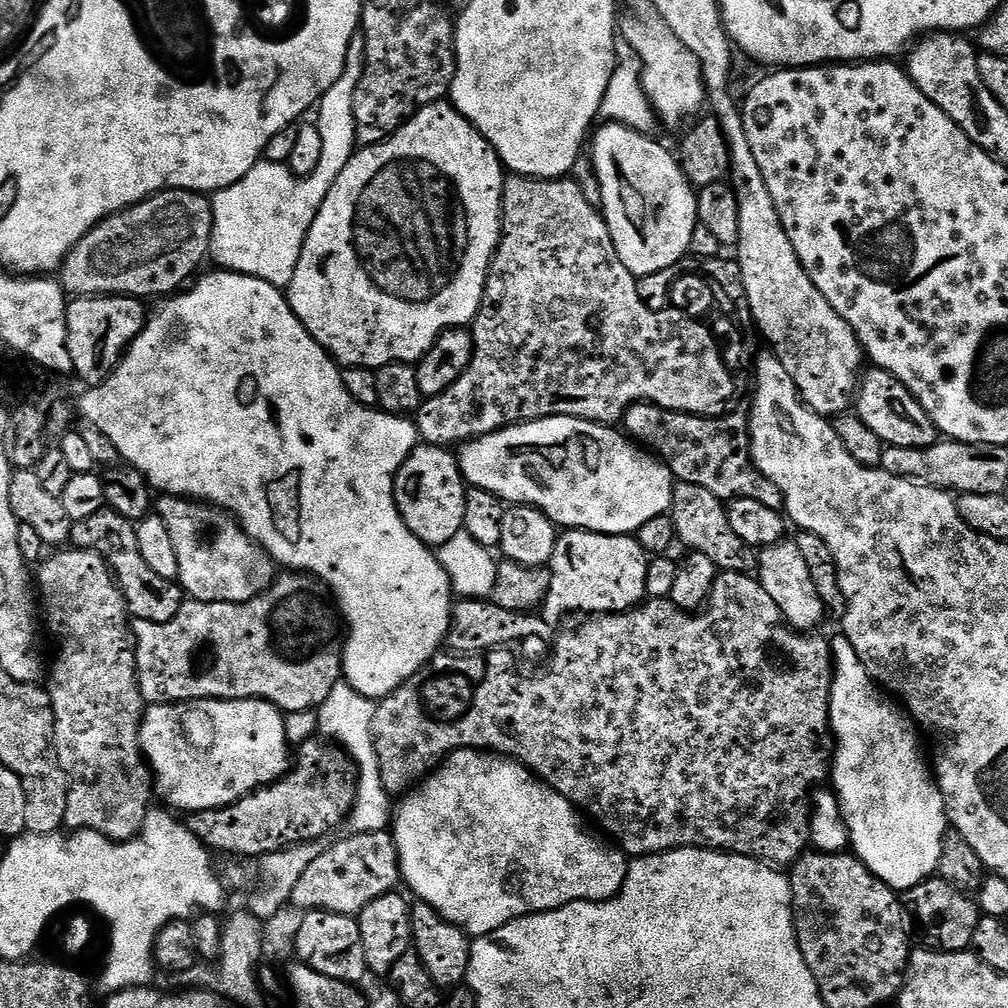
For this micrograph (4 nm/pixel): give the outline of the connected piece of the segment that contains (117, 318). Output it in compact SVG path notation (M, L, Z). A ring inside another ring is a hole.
M81 296L73 299L66 314L66 330L68 331L68 349L72 372L85 380L85 385L101 384L120 363L120 357L128 350L128 345L136 339L146 323L146 311L135 296Z

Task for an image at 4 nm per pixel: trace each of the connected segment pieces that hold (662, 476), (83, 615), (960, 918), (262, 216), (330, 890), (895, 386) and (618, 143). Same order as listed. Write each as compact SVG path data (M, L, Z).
M547 416L541 420L527 420L525 424L512 424L488 436L479 436L477 440L469 440L458 448L458 463L460 472L465 481L473 488L481 488L494 494L500 500L512 506L527 506L537 508L539 512L547 514L552 523L564 530L583 530L585 532L601 532L607 536L627 536L636 534L640 527L645 526L651 519L665 515L672 507L672 490L674 477L663 459L657 458L653 453L637 446L623 431L606 424L595 424L592 420L583 422L560 422Z
M72 548L71 550L60 550L57 556L49 555L47 559L39 565L38 571L40 571L40 580L38 576L38 600L42 605L42 616L48 619L48 628L50 631L56 635L56 644L60 649L56 652L56 661L53 664L50 664L50 671L46 676L46 691L50 702L52 703L52 713L54 714L54 726L52 727L52 743L54 745L54 755L56 758L57 764L60 765L60 769L64 771L65 776L68 778L68 801L66 802L66 821L74 822L77 820L77 825L80 828L89 828L95 832L101 832L103 836L109 836L111 840L121 841L121 840L130 840L133 836L139 832L140 827L144 824L144 819L146 814L153 807L154 804L154 777L152 775L152 769L148 766L148 761L144 759L144 753L140 751L140 721L144 717L144 710L146 707L146 701L143 696L140 695L140 684L136 681L136 645L132 638L132 629L130 627L130 613L128 610L128 605L124 602L124 596L120 592L120 588L116 585L116 578L112 575L112 571L108 569L108 563L104 561L104 557L100 555L99 552L91 552L88 548Z
M939 878L923 880L918 886L903 893L902 903L907 915L916 923L919 943L934 952L966 952L972 947L974 926L982 915L971 895L959 892Z
M357 30L354 38L350 38L350 50L346 50L346 66L342 70L342 78L326 90L326 94L320 99L318 113L318 127L322 136L322 158L318 161L318 170L309 176L296 176L289 170L287 164L269 164L261 162L255 164L234 186L223 188L211 197L212 201L212 246L211 259L217 260L221 269L237 272L243 276L253 276L262 282L270 282L275 288L284 290L294 278L294 270L298 266L298 258L302 254L302 246L306 242L306 234L338 174L350 162L352 153L357 151L356 143L356 119L354 118L354 90L358 90L358 82L362 78L364 69L364 55L366 54L366 42L363 32Z
M391 831L348 834L345 837L345 840L325 847L318 858L306 866L302 878L298 878L298 886L292 891L291 907L300 908L301 913L333 912L359 917L360 911L374 902L374 898L397 891L402 877Z
M872 366L861 375L854 397L854 412L887 447L928 448L937 443L938 433L930 414L926 414L910 389L886 369Z
M604 122L590 140L592 168L600 187L599 207L622 266L637 278L658 274L685 259L698 223L696 192L684 177L679 159L654 139L624 124Z

